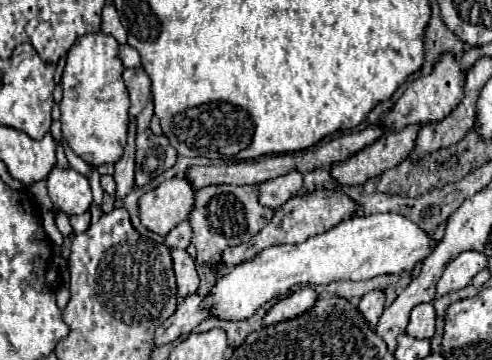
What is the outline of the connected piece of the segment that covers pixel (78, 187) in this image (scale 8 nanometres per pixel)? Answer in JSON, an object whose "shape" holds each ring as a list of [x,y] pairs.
{"shape":[[[52,168],[48,174],[48,196],[54,202],[54,208],[72,216],[84,214],[92,204],[92,192],[88,180],[76,170]]]}

